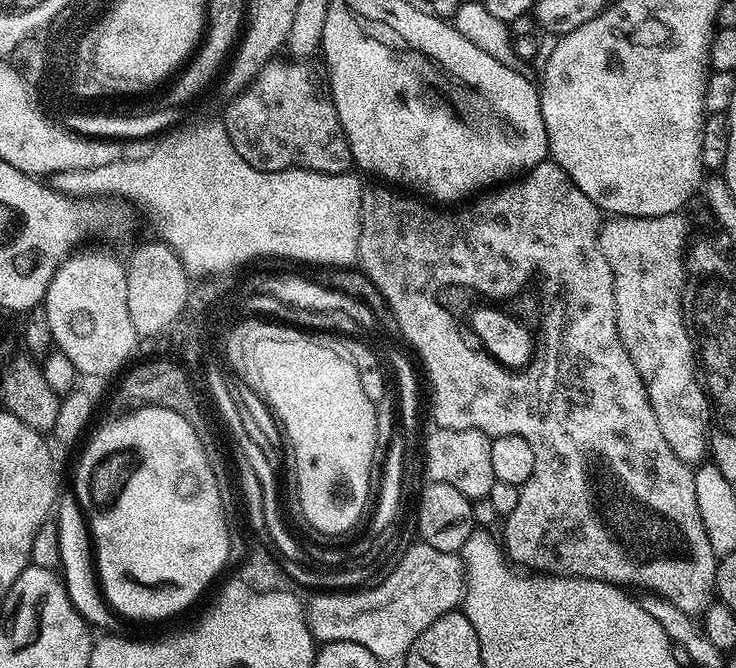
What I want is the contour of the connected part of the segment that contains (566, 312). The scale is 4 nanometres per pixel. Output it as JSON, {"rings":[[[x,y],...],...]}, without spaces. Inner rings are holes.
{"rings":[[[551,162],[534,166],[515,182],[505,183],[473,199],[467,206],[457,207],[460,208],[457,212],[435,212],[434,209],[427,208],[432,206],[411,195],[401,194],[388,186],[380,187],[384,188],[365,187],[360,194],[360,233],[356,251],[358,267],[368,275],[370,282],[374,282],[374,286],[378,286],[378,290],[382,290],[396,319],[396,326],[402,327],[415,341],[420,352],[423,352],[424,360],[427,361],[423,371],[426,373],[426,380],[428,378],[432,383],[432,416],[436,419],[435,427],[450,430],[477,428],[489,438],[518,434],[518,438],[526,438],[526,442],[530,442],[530,447],[534,450],[534,474],[530,474],[530,478],[519,485],[518,506],[514,514],[510,514],[503,521],[502,548],[507,559],[513,565],[521,564],[516,566],[532,574],[605,580],[608,584],[617,586],[638,584],[644,588],[642,590],[674,602],[678,610],[693,614],[703,613],[714,600],[718,557],[710,546],[710,538],[698,510],[698,498],[694,494],[695,471],[685,460],[678,458],[674,450],[670,450],[670,442],[666,442],[662,429],[658,426],[658,418],[654,418],[644,380],[638,374],[620,337],[620,330],[616,325],[614,274],[610,270],[610,262],[606,262],[606,254],[602,254],[600,249],[602,213],[598,205],[590,202],[590,198],[586,198],[586,194],[578,190],[575,182],[557,164]]]}

